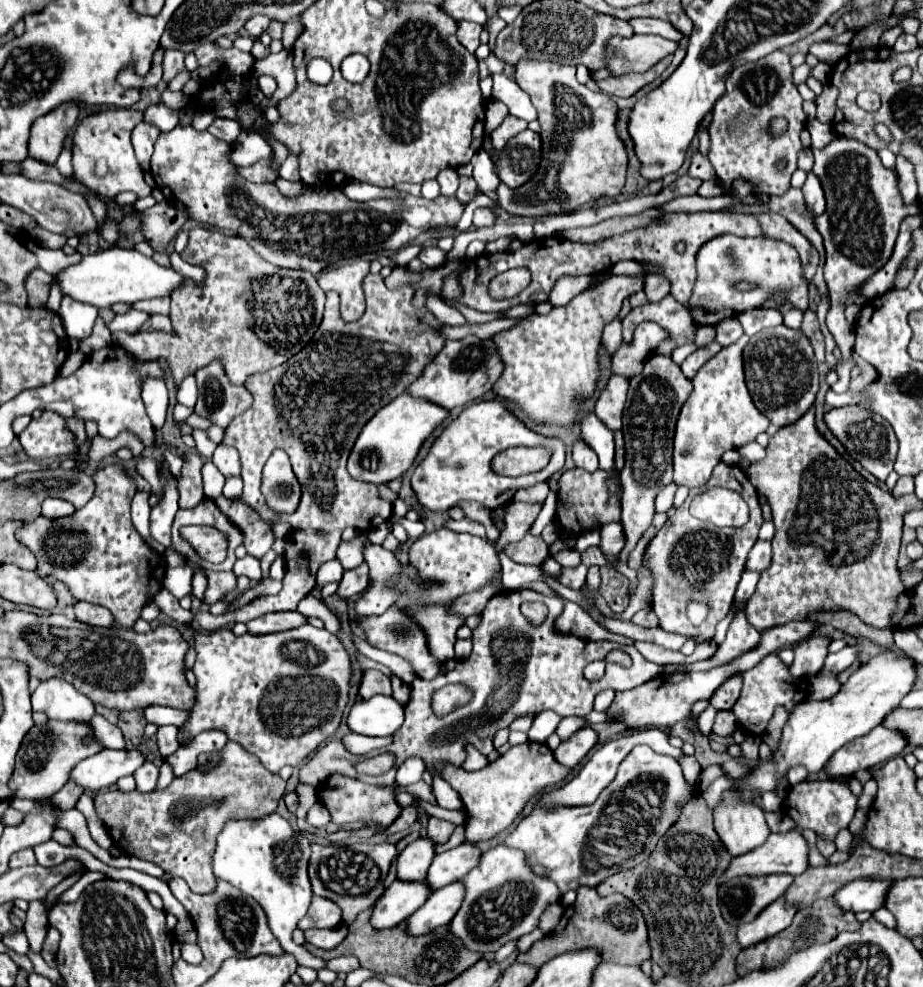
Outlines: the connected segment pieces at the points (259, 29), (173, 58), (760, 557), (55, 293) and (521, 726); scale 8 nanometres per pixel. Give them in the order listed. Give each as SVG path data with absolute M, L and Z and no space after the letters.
M255 15L255 17L251 17L247 23L245 23L245 29L247 29L247 33L251 35L251 37L259 37L269 25L273 23L273 19L271 17L265 17L265 15Z
M175 49L165 51L165 59L163 59L163 81L165 83L169 83L179 71L185 69L183 59L185 59L185 53L181 53L181 51L175 51Z
M757 541L749 553L747 569L751 571L763 571L771 563L771 541Z
M54 284L51 287L52 288L50 289L50 295L46 304L46 308L57 313L60 308L63 295L60 289L58 288L59 286L57 284Z
M523 715L523 717L517 717L517 719L509 725L509 729L511 729L511 731L529 731L533 719L535 719L535 715Z

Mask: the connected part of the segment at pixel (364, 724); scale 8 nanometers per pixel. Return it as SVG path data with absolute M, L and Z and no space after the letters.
M375 695L369 701L359 701L351 707L349 729L359 735L387 737L403 725L403 707L385 695Z

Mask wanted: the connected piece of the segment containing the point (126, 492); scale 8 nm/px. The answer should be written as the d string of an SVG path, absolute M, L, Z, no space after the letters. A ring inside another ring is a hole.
M109 465L97 471L93 479L97 485L95 495L81 509L77 509L69 517L59 517L59 521L49 521L47 517L39 515L35 521L23 523L21 529L17 529L17 541L29 547L29 551L37 557L39 577L59 579L61 583L65 583L65 587L71 591L71 595L77 601L89 601L89 603L107 607L113 613L117 625L131 629L135 621L141 617L141 609L161 591L167 563L163 555L155 553L143 541L143 537L137 537L137 531L133 529L129 507L131 507L131 499L137 493L137 489L131 477L127 477L127 473L121 467Z

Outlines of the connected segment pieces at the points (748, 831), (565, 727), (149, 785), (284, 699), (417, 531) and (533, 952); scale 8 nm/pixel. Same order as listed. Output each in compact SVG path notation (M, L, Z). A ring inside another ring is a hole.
M725 793L715 809L715 831L735 857L763 845L771 833L763 811L749 801L737 801L733 793Z
M565 717L565 719L561 719L561 723L559 723L559 727L557 727L557 735L565 741L565 739L569 739L575 731L579 731L583 725L587 725L581 717Z
M143 763L137 771L135 771L135 781L137 781L137 789L141 791L153 791L157 785L157 777L159 777L159 769L153 763Z
M303 625L281 633L237 637L221 627L215 633L195 635L195 651L197 703L189 721L179 727L179 743L185 733L221 729L257 755L265 769L279 773L285 765L301 765L341 725L353 669L341 639L327 629Z
M393 515L391 517L391 523L399 523L399 525L403 525L403 529L407 531L407 535L409 537L413 537L413 539L417 539L417 537L421 537L421 533L425 533L425 525L421 523L421 521L409 521L407 517L397 517L397 515Z
M581 887L577 889L577 901L563 911L557 929L553 929L553 933L535 943L529 953L519 953L519 961L541 967L545 961L551 961L557 955L587 947L601 947L605 961L613 961L619 965L641 965L645 959L651 957L647 923L643 919L643 913L621 893L601 897L595 889Z

